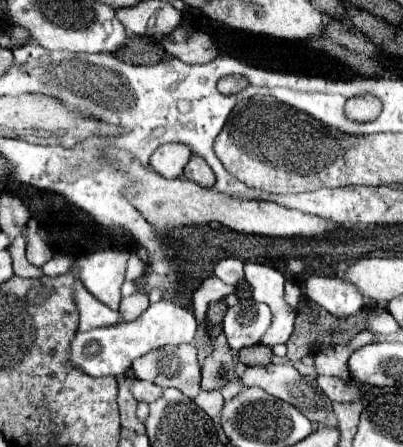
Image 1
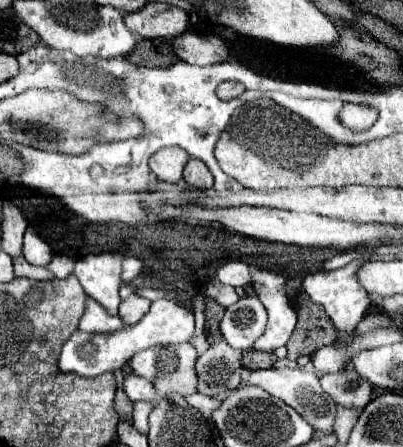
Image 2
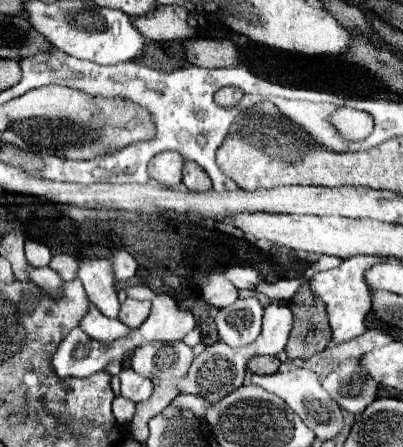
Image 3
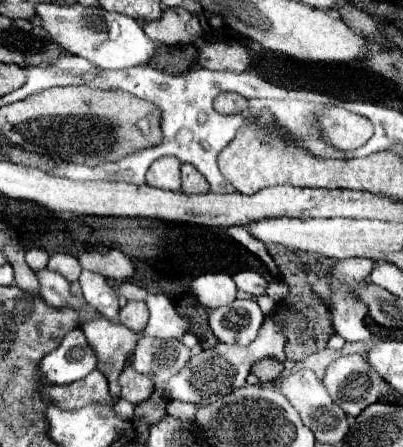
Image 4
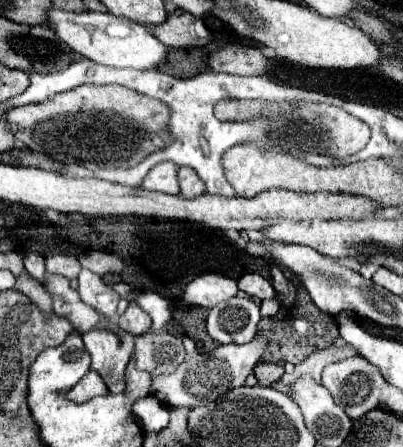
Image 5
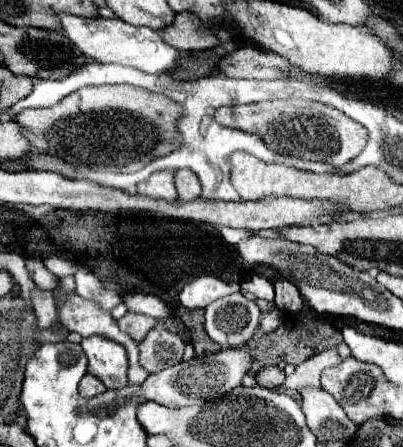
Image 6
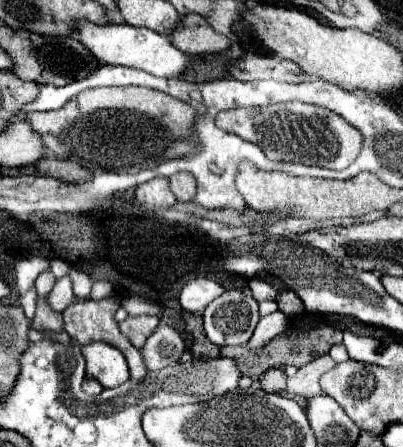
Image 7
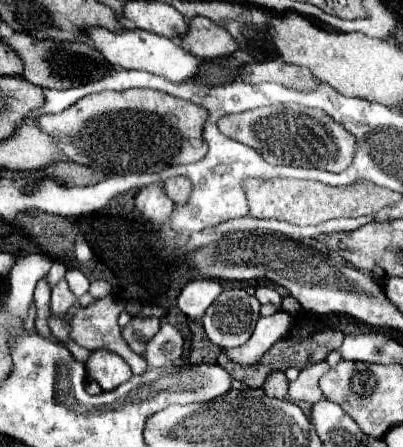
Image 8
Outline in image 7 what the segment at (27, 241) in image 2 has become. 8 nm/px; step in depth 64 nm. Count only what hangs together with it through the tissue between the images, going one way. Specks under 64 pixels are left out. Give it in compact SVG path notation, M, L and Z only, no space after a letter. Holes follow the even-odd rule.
M48 270L48 272L42 272L42 274L36 278L36 290L38 290L38 294L40 294L42 298L46 298L46 296L50 294L50 290L54 288L54 282L56 282L56 278L52 276L50 270Z

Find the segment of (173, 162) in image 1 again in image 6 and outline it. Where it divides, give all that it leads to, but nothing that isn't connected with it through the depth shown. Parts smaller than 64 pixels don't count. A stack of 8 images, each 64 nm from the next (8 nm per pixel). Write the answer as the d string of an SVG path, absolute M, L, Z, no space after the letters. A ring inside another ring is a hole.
M158 170L150 174L148 180L138 184L138 192L142 196L150 198L162 198L162 200L176 200L176 188L174 188L174 172L172 170Z

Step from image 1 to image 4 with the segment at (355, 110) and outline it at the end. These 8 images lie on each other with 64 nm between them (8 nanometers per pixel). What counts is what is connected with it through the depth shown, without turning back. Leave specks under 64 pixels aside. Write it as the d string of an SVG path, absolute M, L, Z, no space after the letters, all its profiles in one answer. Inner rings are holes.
M330 108L326 112L320 114L320 126L326 134L326 138L336 146L336 148L342 148L342 150L352 150L352 148L358 148L362 144L368 142L368 138L372 136L372 122L360 114L354 114L354 112L346 112L344 108Z

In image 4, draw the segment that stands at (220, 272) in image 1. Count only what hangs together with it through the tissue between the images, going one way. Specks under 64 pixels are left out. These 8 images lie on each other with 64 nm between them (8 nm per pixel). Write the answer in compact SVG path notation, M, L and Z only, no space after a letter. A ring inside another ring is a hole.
M240 270L240 272L234 272L232 278L234 278L238 290L248 292L248 294L252 294L252 296L264 294L264 292L266 292L266 286L268 286L268 282L266 282L258 272L254 272L254 270Z

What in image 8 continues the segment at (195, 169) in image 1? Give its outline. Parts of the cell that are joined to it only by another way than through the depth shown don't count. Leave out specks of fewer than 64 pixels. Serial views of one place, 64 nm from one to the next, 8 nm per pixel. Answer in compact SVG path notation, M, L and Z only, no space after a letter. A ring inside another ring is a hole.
M174 176L174 178L168 178L164 182L164 188L166 188L166 194L174 200L174 204L182 206L190 198L192 184L190 184L190 180L186 176Z

